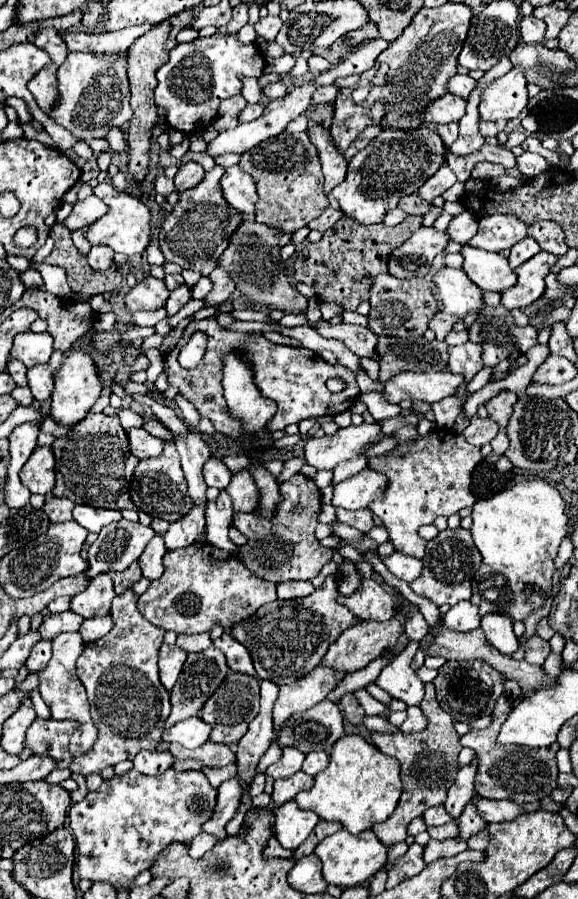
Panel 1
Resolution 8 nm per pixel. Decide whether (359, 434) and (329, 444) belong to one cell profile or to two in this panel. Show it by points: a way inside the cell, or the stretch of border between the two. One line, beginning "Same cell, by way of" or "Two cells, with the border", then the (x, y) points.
Same cell, by way of (344, 437)

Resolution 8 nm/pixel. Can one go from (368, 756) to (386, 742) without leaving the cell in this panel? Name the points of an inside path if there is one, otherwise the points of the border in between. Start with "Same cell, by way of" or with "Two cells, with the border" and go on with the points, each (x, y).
Two cells, with the border (371, 742), (382, 753), (394, 756), (400, 762), (400, 779), (402, 782), (402, 794), (394, 812), (385, 821), (374, 823), (371, 829)

